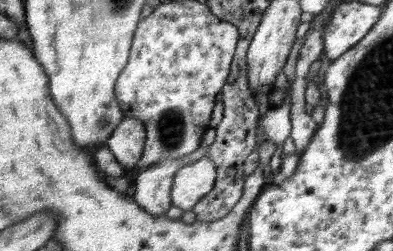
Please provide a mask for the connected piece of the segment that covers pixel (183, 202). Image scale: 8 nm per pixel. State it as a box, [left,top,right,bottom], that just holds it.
[171,156,217,212]

